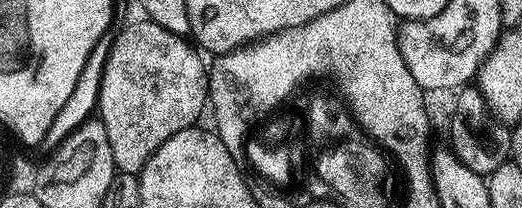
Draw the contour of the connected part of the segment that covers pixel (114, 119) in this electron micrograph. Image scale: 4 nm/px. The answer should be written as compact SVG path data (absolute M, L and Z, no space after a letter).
M142 18L139 24L128 25L115 38L114 45L111 46L110 53L106 56L106 65L102 68L102 85L98 88L99 113L97 112L97 115L100 117L104 130L108 134L108 146L112 146L112 158L114 159L115 169L118 172L141 173L142 167L152 158L152 154L156 154L156 150L160 150L160 146L164 146L164 142L168 142L172 138L172 134L180 134L180 130L195 127L201 121L198 119L202 116L202 108L204 112L208 104L208 68L205 63L202 65L201 58L203 59L189 39L164 30L164 26L153 24L148 18Z

